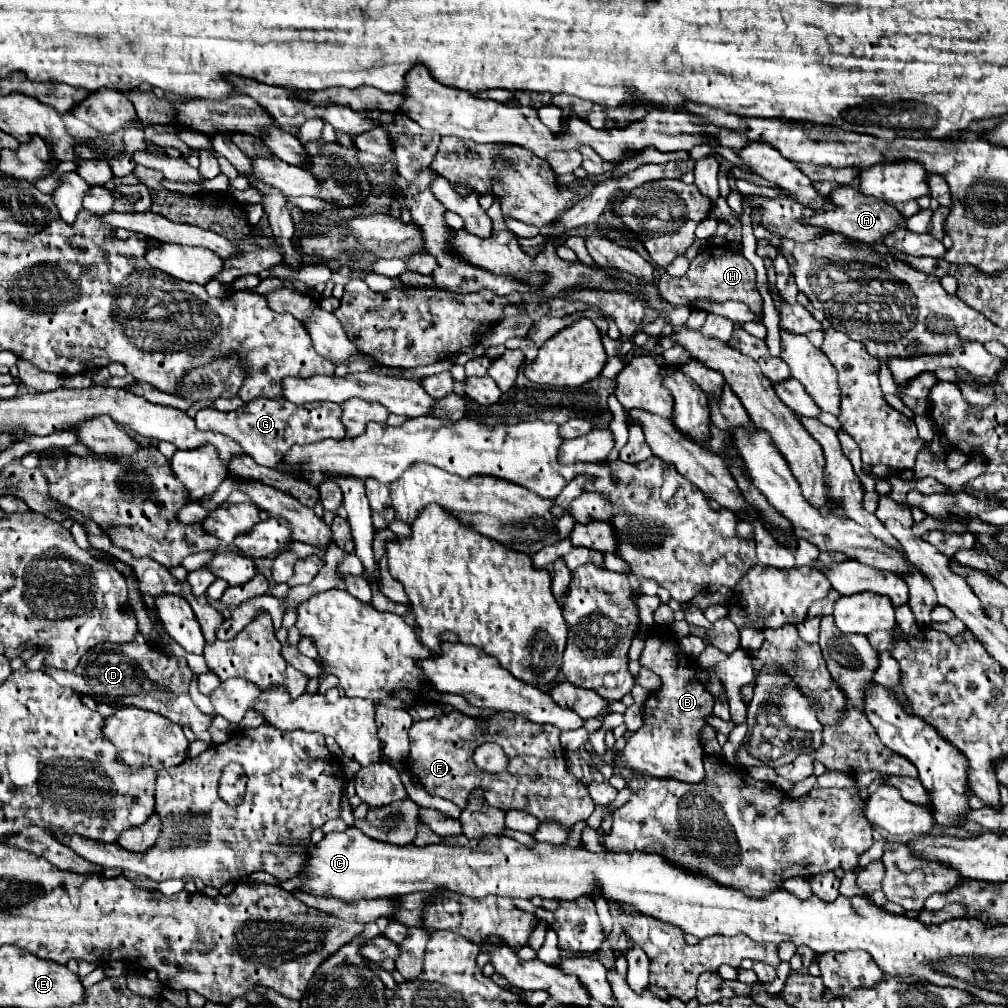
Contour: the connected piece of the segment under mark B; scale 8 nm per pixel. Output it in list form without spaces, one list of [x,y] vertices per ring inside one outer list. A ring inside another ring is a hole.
[[[653,627],[645,639],[639,663],[661,677],[661,687],[647,697],[641,729],[631,733],[625,749],[611,765],[633,771],[635,775],[673,777],[687,783],[699,783],[705,771],[703,751],[699,751],[697,739],[707,725],[707,717],[713,715],[713,697],[705,689],[705,683],[695,677],[695,661],[683,655],[681,645],[671,631],[659,631],[659,627]]]

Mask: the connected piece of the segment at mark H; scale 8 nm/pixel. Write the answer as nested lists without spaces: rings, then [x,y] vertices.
[[[717,247],[717,261],[713,261],[713,257],[709,253],[699,253],[691,261],[691,267],[683,277],[671,277],[666,273],[663,274],[659,279],[658,289],[661,296],[671,305],[691,305],[693,299],[709,299],[709,301],[717,301],[717,303],[741,301],[741,303],[749,305],[749,311],[753,311],[753,315],[757,315],[757,323],[761,323],[761,317],[763,317],[763,299],[755,285],[755,269],[735,249],[731,255],[731,249]]]

